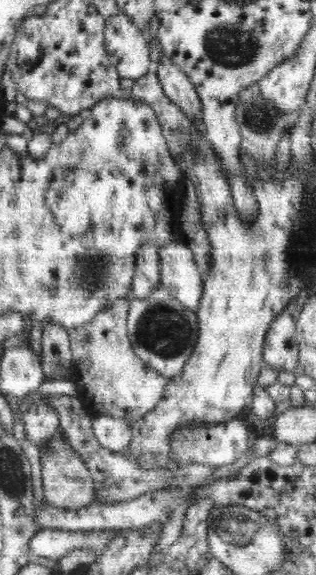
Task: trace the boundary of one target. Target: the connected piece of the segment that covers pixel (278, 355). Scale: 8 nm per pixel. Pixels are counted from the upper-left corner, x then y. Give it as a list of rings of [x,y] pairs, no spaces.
[[[292,308],[284,310],[272,321],[263,347],[263,359],[277,371],[297,371],[299,365],[299,345],[295,338]]]

